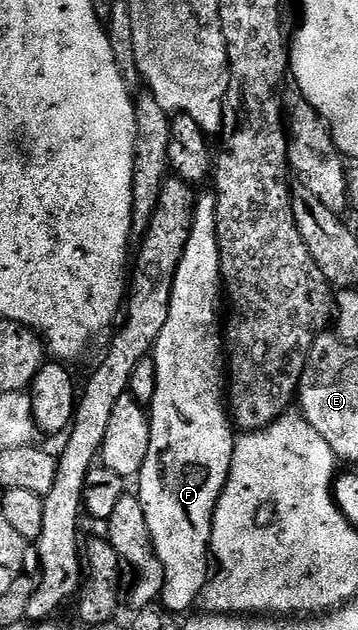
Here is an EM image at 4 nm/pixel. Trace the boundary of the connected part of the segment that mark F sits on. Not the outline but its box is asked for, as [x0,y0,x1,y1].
[136,191,235,614]

